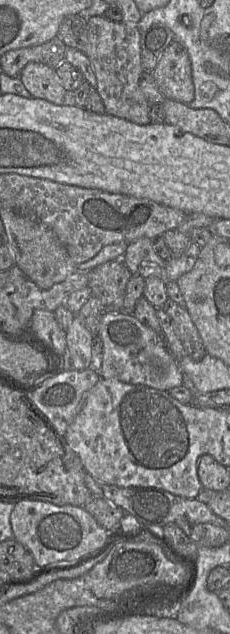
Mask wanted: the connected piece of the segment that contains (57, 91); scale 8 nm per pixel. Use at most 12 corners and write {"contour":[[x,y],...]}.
{"contour":[[29,62],[18,77],[32,98],[70,105],[55,68]]}

